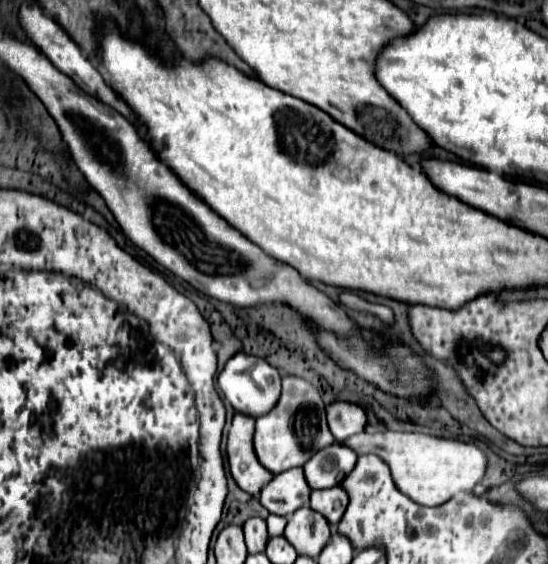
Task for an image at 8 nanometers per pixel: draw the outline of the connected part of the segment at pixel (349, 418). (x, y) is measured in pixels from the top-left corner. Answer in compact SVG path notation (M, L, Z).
M332 401L326 405L326 413L328 413L330 431L338 443L364 431L366 413L358 403Z

